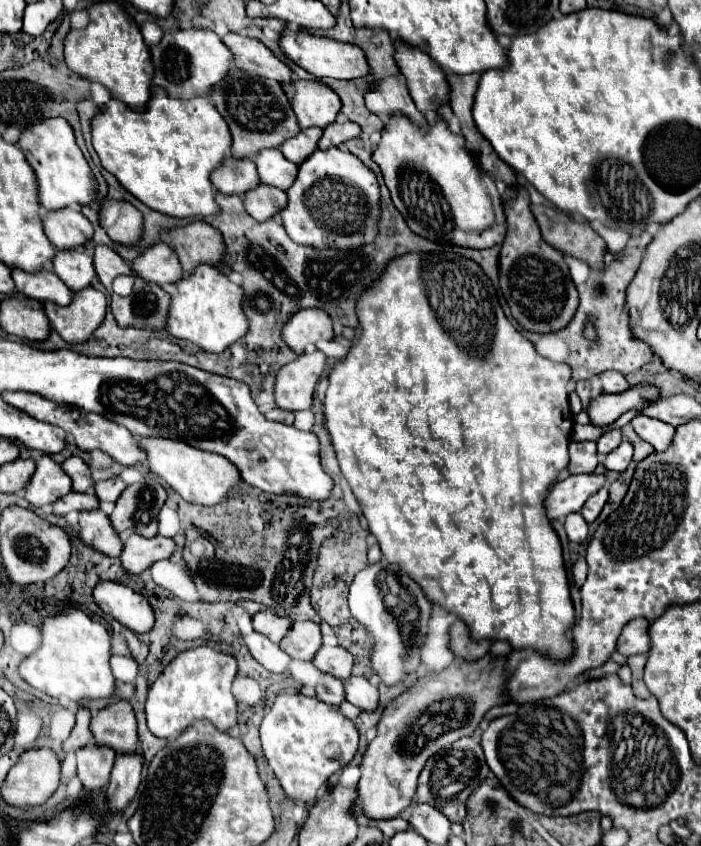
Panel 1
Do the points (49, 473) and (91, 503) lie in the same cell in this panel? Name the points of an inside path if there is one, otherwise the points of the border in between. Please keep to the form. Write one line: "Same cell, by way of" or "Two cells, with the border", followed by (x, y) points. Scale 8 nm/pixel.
Two cells, with the border (48, 508), (55, 501), (57, 501), (57, 499), (60, 499), (61, 497), (63, 497), (63, 495), (67, 495), (67, 493), (70, 493), (72, 490)

